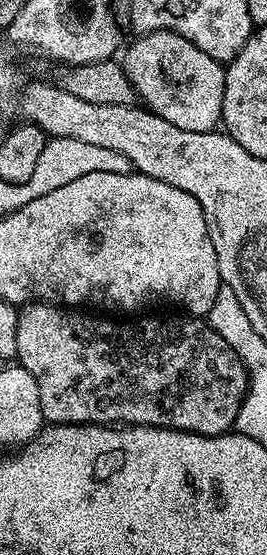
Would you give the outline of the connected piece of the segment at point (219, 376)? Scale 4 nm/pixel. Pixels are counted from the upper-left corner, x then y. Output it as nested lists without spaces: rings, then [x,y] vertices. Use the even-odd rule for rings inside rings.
[[[50,303],[27,305],[19,311],[17,321],[18,366],[24,367],[37,381],[37,393],[41,393],[43,418],[51,425],[126,425],[128,427],[168,427],[170,431],[191,431],[194,435],[225,435],[234,428],[235,418],[247,396],[247,370],[242,361],[225,345],[223,338],[211,327],[210,322],[186,313],[175,313],[172,319],[139,319],[136,323],[114,323],[111,319],[98,319],[95,315],[83,315],[82,310],[68,309]]]

